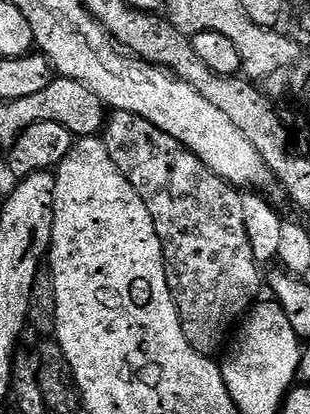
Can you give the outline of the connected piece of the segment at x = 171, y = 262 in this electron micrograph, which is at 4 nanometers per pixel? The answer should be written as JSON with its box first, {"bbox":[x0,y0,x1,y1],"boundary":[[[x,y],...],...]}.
{"bbox":[102,111,262,357],"boundary":[[[113,111],[102,129],[102,139],[106,150],[110,150],[114,166],[118,166],[122,178],[134,186],[138,198],[146,202],[146,210],[150,210],[154,218],[154,230],[162,242],[166,282],[176,309],[180,311],[186,342],[190,342],[198,354],[215,357],[225,347],[226,337],[233,331],[234,325],[261,295],[262,268],[256,263],[254,250],[250,250],[250,238],[246,238],[241,193],[218,178],[218,174],[214,174],[214,170],[207,168],[192,151],[182,146],[182,142],[158,130],[154,122],[138,118],[138,114]]]}

